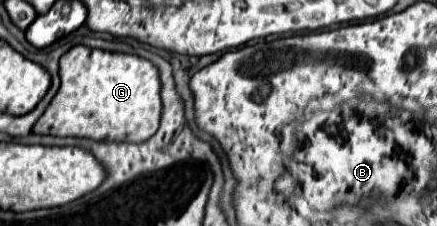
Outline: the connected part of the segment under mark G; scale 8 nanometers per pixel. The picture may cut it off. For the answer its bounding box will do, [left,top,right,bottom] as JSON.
[32,45,160,143]

